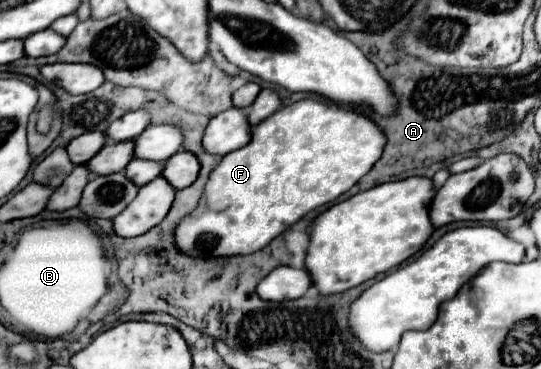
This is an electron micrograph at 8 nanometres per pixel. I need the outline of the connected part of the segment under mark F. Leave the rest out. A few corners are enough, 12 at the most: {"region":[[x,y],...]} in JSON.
{"region":[[283,106],[175,228],[191,258],[253,254],[347,192],[383,132]]}

